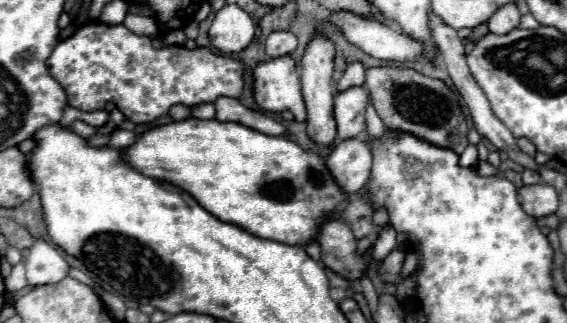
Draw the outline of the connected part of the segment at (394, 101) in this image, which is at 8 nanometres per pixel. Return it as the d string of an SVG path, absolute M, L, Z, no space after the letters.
M376 67L366 71L364 87L370 91L372 105L388 129L408 131L438 147L448 147L458 155L466 149L468 125L460 109L458 97L444 81L426 77L414 69L404 67Z

